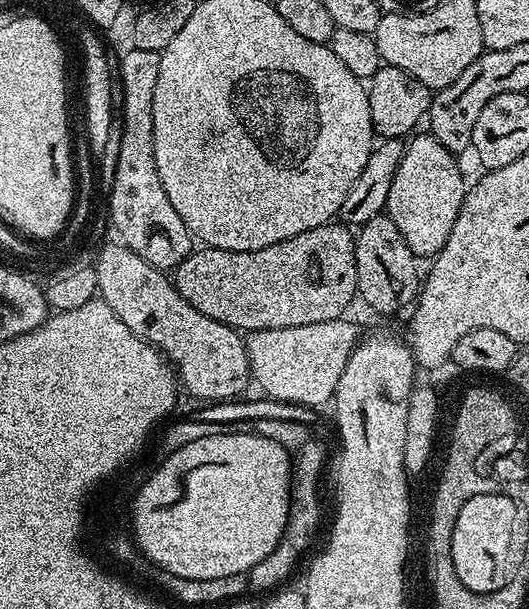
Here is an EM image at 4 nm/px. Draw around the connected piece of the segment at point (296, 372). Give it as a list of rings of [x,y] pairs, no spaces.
[[[341,317],[313,325],[251,331],[244,340],[249,374],[255,384],[276,401],[314,407],[333,400],[338,377],[354,353],[358,334],[348,317]]]

